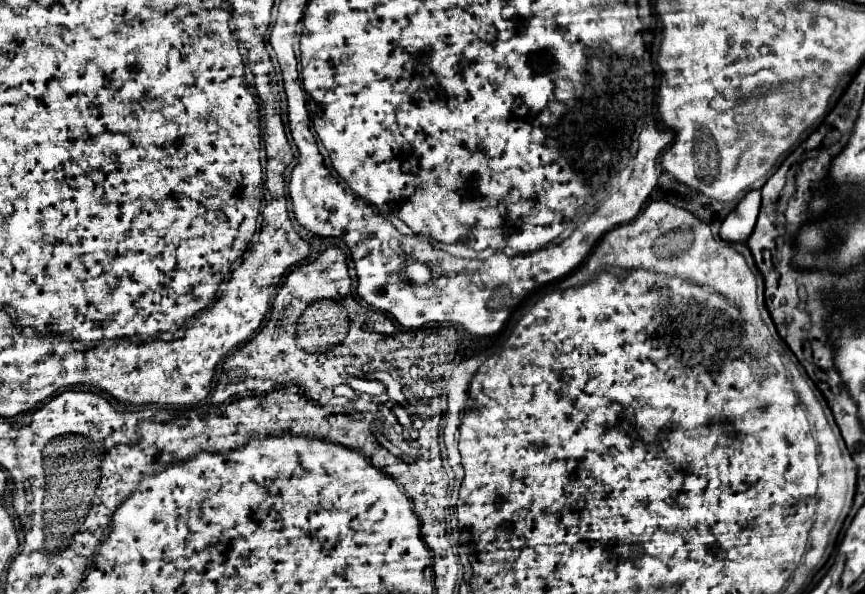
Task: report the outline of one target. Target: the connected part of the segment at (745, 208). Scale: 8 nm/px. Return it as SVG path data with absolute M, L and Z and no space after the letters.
M748 191L744 199L736 205L736 209L722 221L720 237L728 243L734 241L744 243L756 225L758 211L760 211L760 191Z

